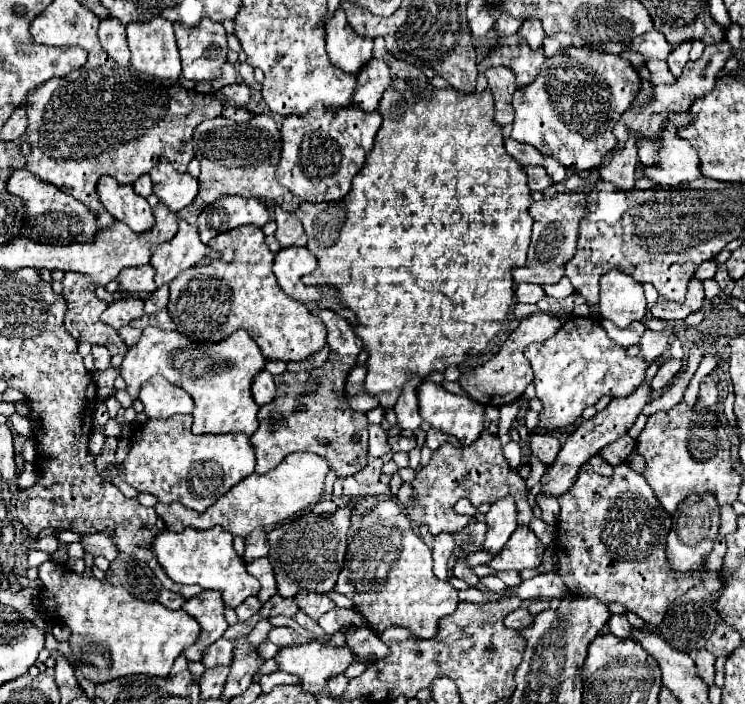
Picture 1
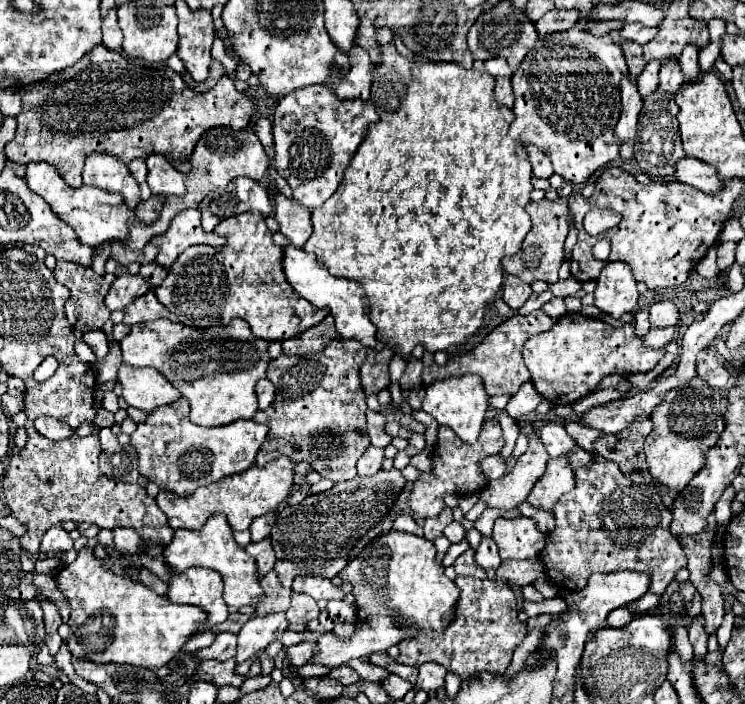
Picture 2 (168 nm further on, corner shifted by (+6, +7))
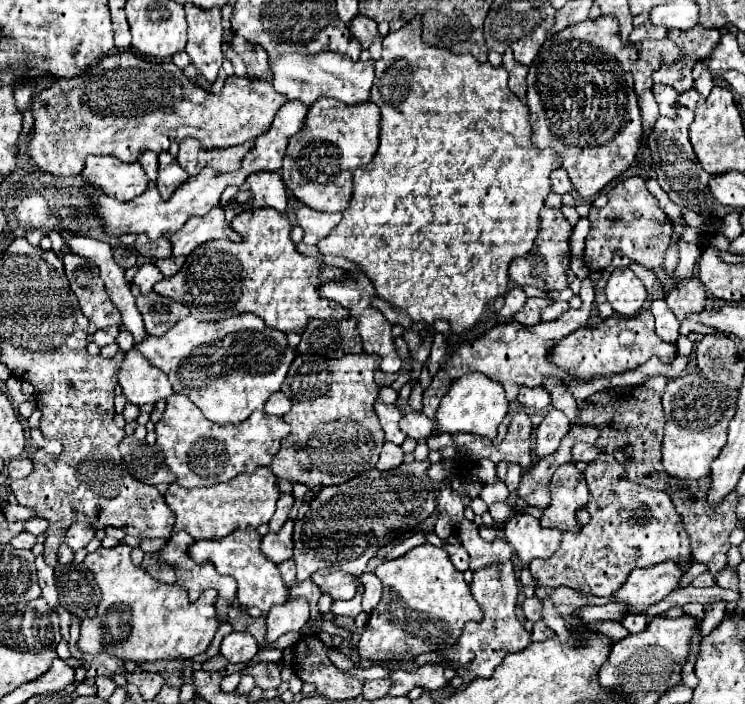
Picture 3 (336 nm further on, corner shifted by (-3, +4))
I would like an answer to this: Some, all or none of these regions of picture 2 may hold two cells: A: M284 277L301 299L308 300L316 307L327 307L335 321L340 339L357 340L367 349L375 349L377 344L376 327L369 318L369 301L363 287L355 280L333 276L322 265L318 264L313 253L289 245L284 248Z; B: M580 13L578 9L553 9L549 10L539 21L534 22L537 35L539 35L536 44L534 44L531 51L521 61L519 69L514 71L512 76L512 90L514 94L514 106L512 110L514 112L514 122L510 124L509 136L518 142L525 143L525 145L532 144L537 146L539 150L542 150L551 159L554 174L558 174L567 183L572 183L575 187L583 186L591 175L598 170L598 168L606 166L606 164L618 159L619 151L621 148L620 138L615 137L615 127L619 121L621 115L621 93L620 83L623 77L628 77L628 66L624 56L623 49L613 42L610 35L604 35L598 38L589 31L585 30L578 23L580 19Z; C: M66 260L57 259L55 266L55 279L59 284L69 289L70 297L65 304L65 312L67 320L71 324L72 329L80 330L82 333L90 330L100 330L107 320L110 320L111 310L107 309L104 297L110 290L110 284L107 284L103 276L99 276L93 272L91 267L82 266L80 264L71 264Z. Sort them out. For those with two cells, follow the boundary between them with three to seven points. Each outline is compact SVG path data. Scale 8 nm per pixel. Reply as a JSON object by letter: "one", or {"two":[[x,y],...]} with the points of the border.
{"A":"one","B":{"two":[[578,24],[574,24],[563,31],[554,31],[539,36]]},"C":"one"}

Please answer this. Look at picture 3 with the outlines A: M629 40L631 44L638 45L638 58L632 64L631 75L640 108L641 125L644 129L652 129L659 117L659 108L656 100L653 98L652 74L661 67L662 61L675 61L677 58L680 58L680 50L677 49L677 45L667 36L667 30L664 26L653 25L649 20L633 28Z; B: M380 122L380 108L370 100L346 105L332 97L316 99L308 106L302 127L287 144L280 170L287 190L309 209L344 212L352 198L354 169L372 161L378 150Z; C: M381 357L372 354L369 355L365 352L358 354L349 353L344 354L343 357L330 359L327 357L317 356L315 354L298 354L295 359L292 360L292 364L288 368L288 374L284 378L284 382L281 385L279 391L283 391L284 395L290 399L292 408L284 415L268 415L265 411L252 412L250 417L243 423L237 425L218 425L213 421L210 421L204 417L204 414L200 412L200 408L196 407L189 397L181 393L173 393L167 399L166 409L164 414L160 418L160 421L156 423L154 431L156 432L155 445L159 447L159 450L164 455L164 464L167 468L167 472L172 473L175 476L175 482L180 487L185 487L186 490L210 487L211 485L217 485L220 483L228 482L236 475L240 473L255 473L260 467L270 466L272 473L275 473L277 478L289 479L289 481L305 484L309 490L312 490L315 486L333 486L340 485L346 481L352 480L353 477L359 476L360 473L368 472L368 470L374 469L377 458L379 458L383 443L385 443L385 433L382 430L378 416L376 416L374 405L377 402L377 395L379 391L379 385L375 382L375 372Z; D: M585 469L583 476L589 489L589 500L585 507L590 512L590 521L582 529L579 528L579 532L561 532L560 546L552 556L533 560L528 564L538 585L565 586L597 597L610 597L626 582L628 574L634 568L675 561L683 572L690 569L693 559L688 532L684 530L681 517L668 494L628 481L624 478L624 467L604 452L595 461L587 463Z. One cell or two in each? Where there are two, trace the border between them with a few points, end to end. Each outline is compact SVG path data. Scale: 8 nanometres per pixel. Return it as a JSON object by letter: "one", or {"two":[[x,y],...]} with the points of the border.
{"A":{"two":[[666,36],[661,39],[642,40],[637,44]]},"B":"one","C":{"two":[[281,416],[290,429],[281,439],[279,448],[269,462],[270,465]]},"D":"one"}

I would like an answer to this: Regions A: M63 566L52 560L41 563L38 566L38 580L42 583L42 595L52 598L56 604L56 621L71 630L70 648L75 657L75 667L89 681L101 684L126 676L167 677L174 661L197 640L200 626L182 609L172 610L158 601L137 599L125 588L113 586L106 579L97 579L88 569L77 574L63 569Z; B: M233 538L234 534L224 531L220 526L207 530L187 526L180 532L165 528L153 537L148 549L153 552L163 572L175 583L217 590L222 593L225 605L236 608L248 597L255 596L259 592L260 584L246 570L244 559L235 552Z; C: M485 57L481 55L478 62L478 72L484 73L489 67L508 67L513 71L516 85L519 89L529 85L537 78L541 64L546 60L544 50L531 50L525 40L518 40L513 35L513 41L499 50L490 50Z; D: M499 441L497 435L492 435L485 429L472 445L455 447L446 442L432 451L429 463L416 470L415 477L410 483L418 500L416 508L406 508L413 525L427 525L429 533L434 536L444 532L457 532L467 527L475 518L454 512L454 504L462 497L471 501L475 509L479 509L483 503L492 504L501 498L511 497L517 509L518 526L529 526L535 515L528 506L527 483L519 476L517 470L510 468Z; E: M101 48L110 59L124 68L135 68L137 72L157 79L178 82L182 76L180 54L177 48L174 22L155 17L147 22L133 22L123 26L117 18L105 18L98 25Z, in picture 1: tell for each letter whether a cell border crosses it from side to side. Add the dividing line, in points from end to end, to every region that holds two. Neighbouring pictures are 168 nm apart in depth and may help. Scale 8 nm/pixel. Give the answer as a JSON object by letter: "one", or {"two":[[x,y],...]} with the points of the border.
{"A":"one","B":"one","C":"one","D":"one","E":{"two":[[126,26],[125,35],[131,66]]}}

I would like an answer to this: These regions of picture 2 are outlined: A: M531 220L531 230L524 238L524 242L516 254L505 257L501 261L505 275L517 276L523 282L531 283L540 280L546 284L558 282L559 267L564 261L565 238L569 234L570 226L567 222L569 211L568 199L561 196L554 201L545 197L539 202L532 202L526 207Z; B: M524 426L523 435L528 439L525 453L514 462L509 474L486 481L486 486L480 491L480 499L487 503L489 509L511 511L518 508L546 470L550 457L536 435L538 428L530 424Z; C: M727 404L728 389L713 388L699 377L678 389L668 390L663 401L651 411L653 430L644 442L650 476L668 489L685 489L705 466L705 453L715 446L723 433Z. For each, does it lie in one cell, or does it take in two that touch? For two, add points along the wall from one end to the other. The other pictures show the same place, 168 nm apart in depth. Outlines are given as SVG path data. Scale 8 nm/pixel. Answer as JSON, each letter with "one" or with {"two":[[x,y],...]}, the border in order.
{"A":"one","B":"one","C":"one"}

